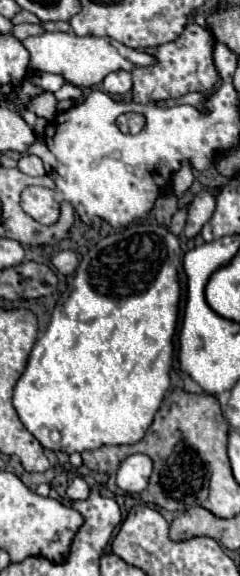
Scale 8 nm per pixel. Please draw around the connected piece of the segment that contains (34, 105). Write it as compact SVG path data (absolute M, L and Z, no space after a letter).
M45 92L45 94L41 94L41 96L37 96L37 98L33 98L27 110L31 110L31 112L35 112L37 116L43 116L43 118L47 118L47 120L51 120L51 118L55 116L55 104L57 104L57 100L55 100L55 96L53 96L51 92Z

